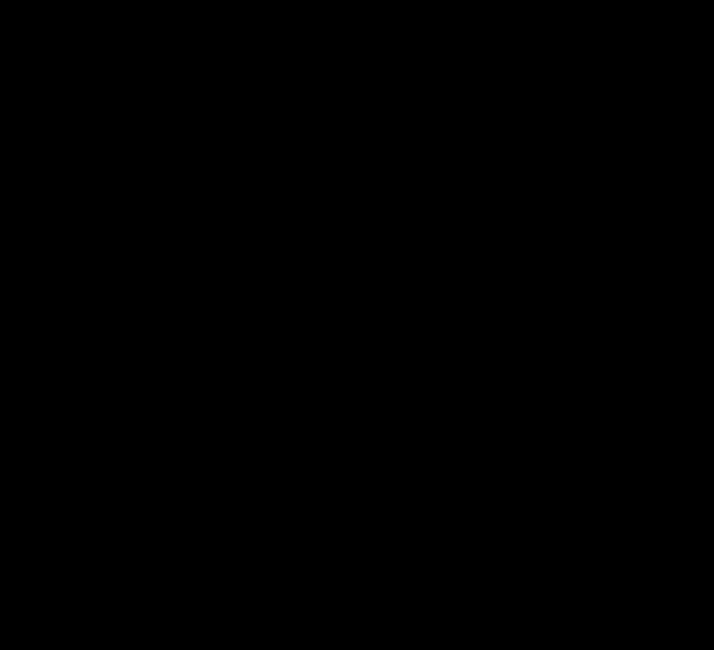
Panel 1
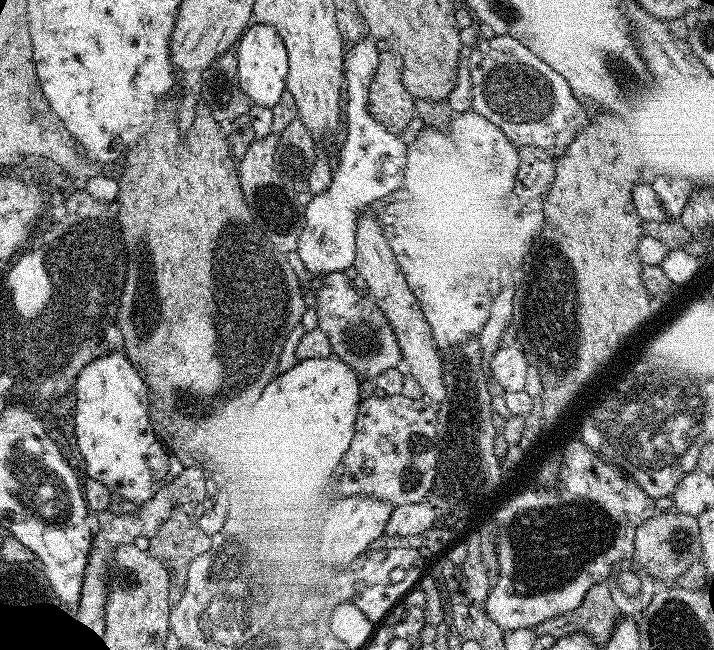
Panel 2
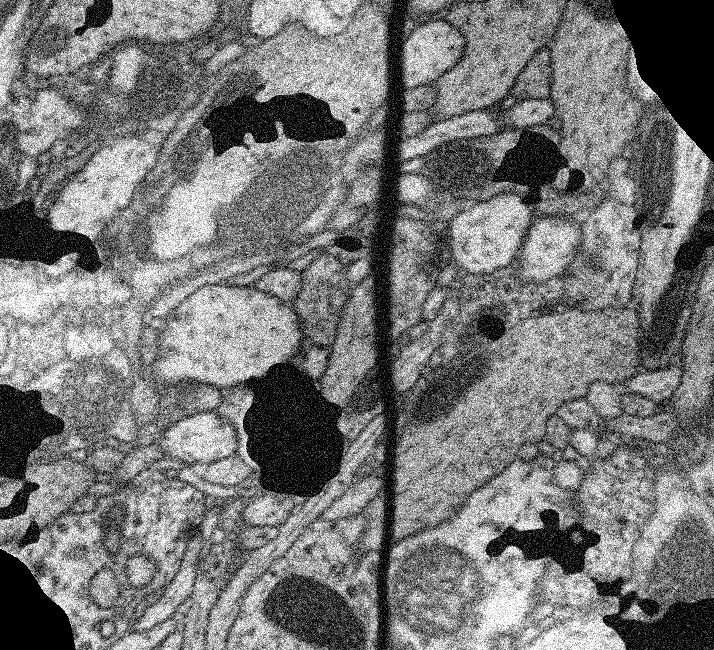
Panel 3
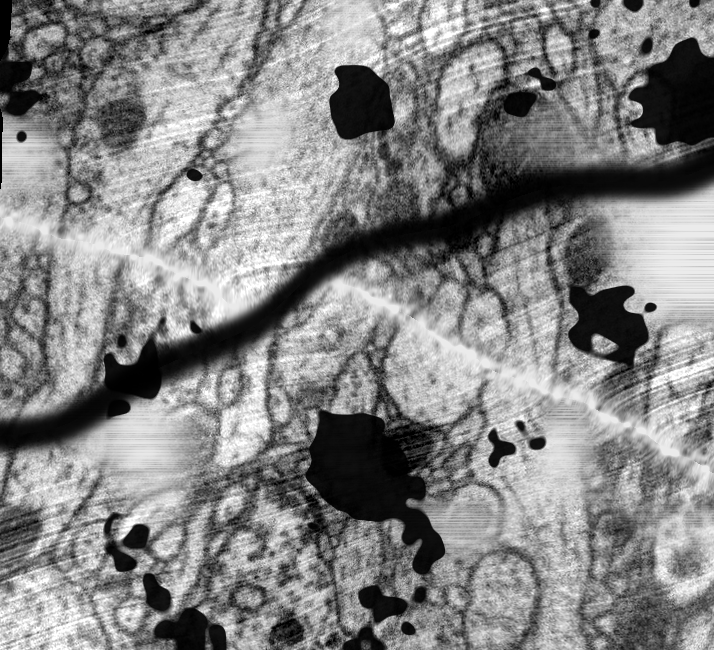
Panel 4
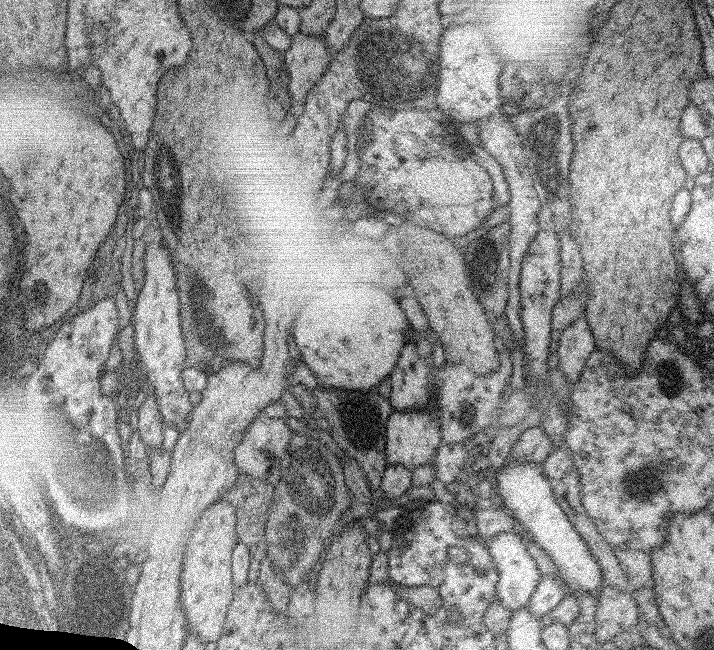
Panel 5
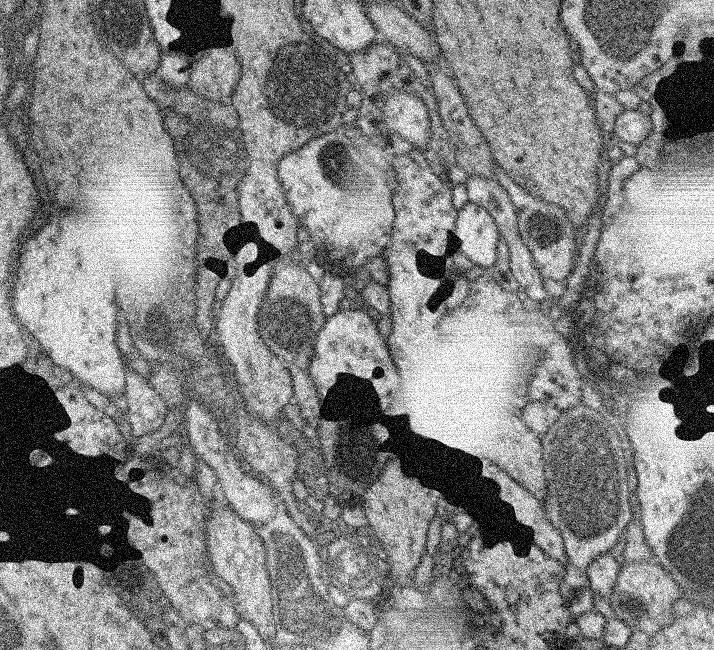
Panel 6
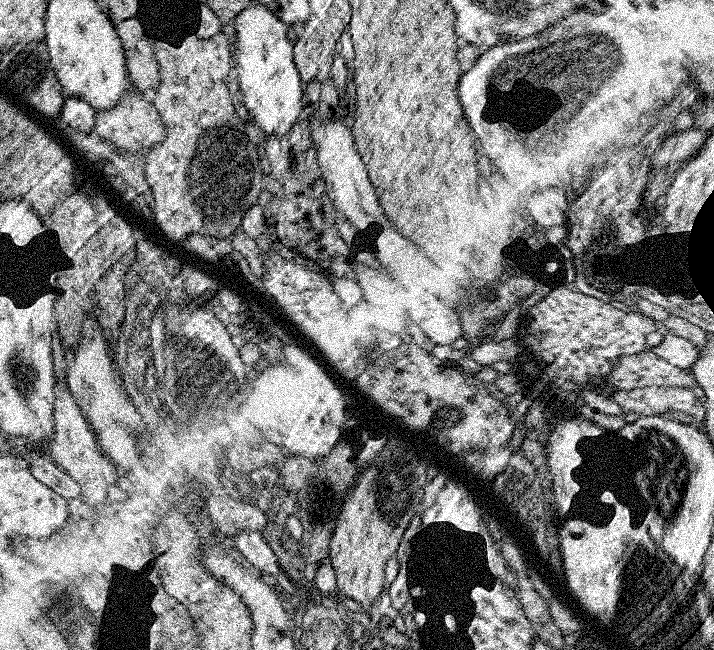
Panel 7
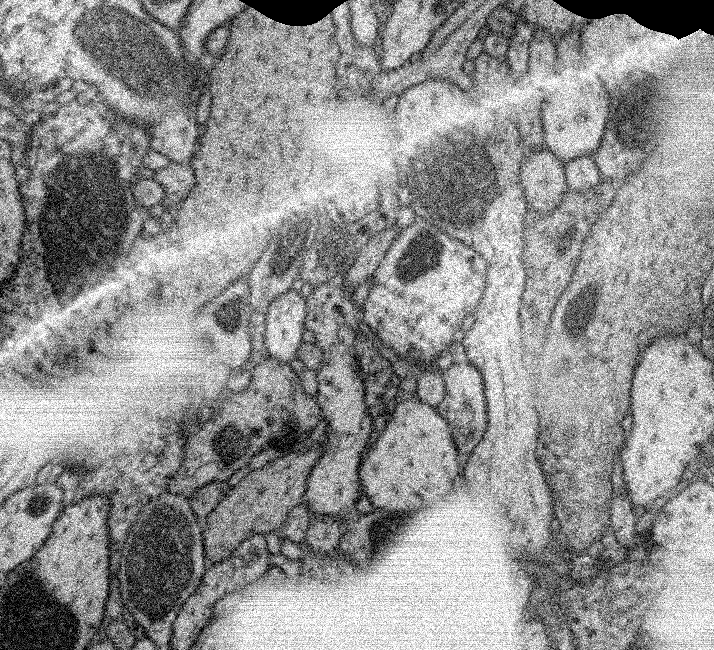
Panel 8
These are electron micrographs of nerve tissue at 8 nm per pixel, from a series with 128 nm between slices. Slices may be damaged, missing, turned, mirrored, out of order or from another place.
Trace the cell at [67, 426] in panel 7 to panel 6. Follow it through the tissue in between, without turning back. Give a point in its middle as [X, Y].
[144, 412]

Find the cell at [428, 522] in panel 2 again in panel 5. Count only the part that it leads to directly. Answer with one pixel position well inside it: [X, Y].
[448, 458]

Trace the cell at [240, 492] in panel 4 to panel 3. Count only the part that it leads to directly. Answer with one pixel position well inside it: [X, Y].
[177, 590]

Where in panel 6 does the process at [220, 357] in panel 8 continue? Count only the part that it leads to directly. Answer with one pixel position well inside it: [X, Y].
[548, 232]

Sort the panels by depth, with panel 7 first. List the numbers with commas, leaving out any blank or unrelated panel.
7, 6, 8, 4, 5, 3, 2

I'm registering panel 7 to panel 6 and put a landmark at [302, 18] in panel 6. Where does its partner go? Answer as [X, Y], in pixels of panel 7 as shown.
[232, 104]

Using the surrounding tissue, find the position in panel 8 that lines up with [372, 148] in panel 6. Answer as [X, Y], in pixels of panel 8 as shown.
[384, 227]

